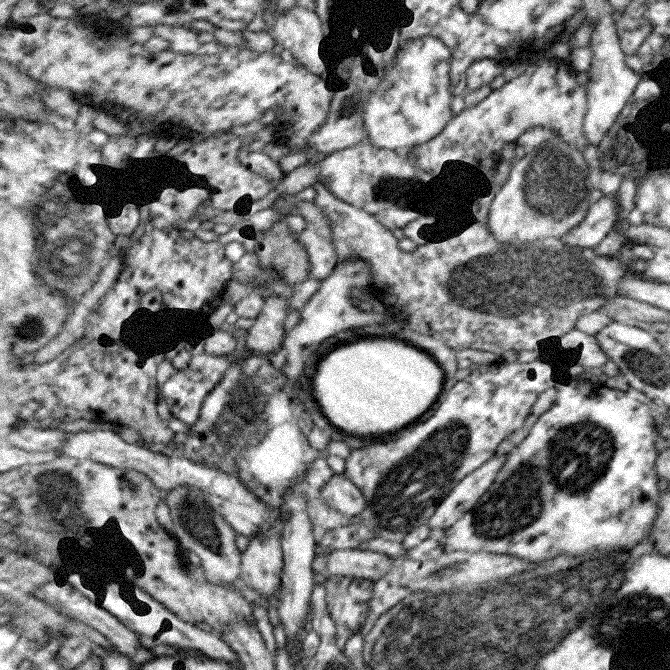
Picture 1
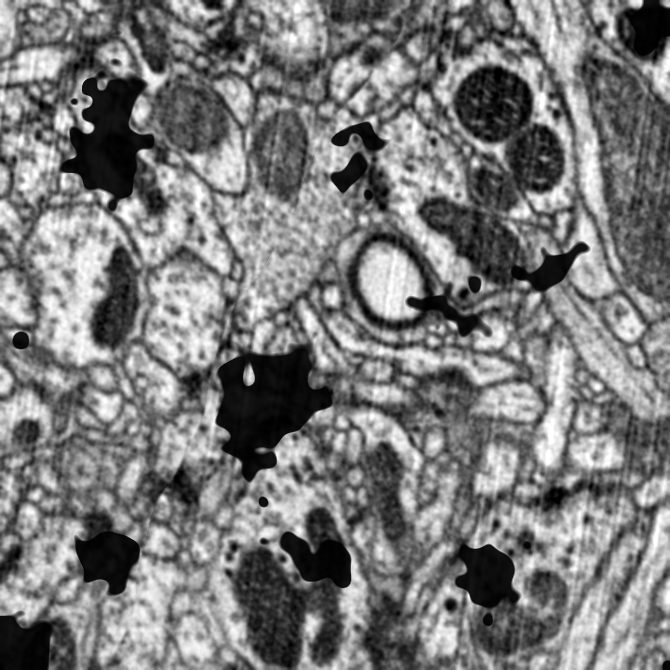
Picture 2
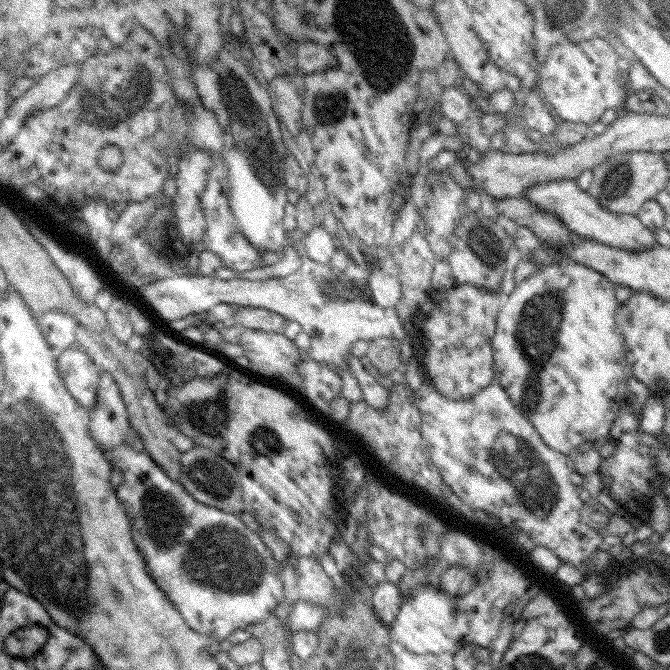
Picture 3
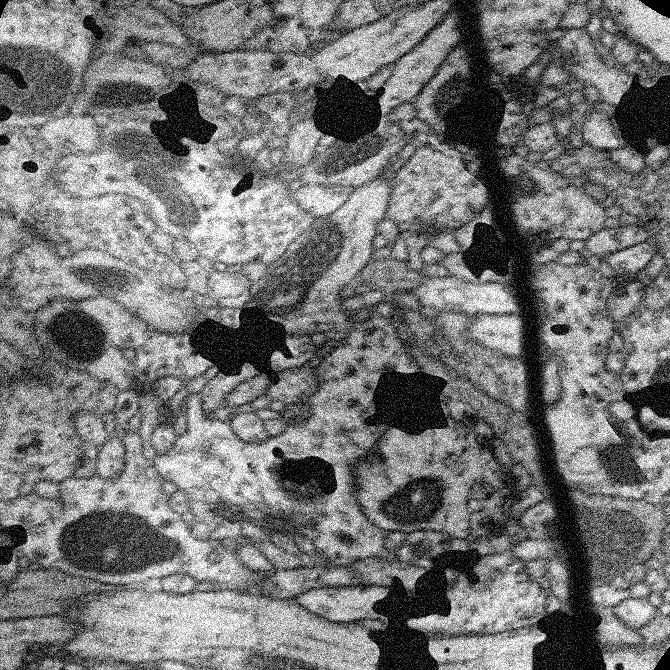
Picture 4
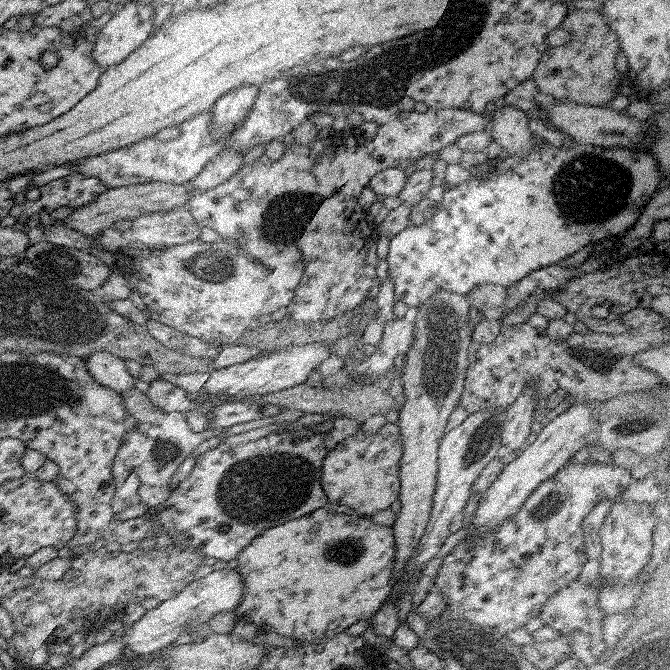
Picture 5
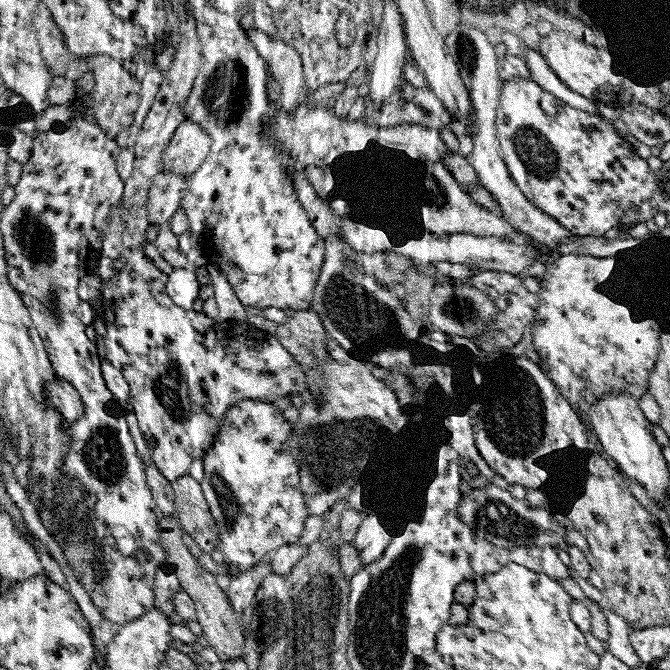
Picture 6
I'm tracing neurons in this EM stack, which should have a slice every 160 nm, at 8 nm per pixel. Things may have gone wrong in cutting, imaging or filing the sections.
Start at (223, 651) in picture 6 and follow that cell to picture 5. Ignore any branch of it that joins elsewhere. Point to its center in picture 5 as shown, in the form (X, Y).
(122, 203)

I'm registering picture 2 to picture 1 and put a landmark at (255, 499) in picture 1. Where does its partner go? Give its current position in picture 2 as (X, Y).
(498, 402)

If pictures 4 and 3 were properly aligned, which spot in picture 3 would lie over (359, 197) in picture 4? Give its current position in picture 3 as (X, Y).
(424, 265)

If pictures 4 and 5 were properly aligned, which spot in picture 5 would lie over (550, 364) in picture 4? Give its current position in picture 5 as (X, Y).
(119, 445)

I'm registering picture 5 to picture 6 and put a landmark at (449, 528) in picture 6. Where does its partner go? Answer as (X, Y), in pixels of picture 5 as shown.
(124, 449)

